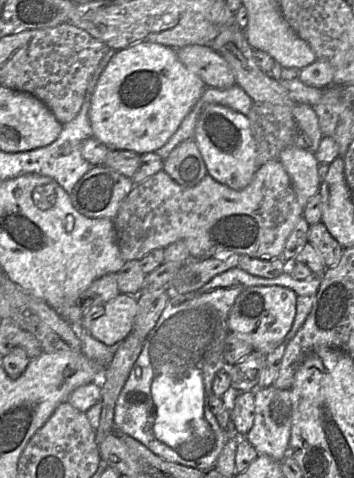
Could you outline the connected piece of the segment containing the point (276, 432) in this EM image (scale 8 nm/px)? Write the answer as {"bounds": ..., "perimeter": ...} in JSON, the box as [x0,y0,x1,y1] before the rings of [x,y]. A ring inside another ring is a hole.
{"bounds":[245,386,292,462],"perimeter":[[[274,386],[255,391],[255,420],[245,436],[258,454],[281,462],[289,454],[292,425],[290,390]]]}

